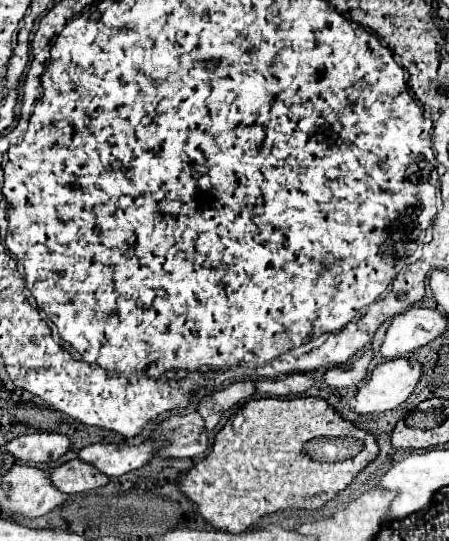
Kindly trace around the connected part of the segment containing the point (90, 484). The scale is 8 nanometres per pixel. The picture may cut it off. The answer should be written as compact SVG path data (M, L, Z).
M72 459L56 469L50 471L52 483L68 495L76 495L82 491L98 489L110 481L108 475L100 473L94 465L82 461L82 459Z

